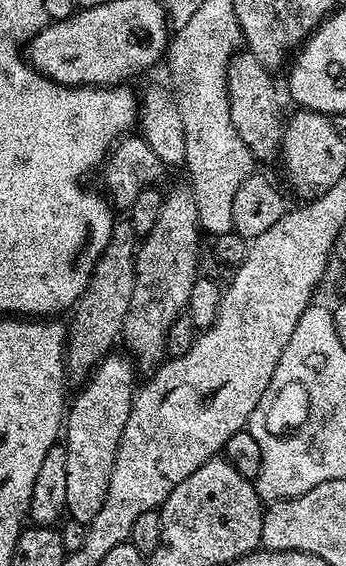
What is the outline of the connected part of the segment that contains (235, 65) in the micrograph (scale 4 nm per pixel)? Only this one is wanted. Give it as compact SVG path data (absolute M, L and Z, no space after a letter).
M246 48L233 54L226 68L230 116L244 144L260 164L279 155L280 140L284 137L286 125L285 115L280 115L280 94L276 91L276 82L272 79L272 74L273 71Z

